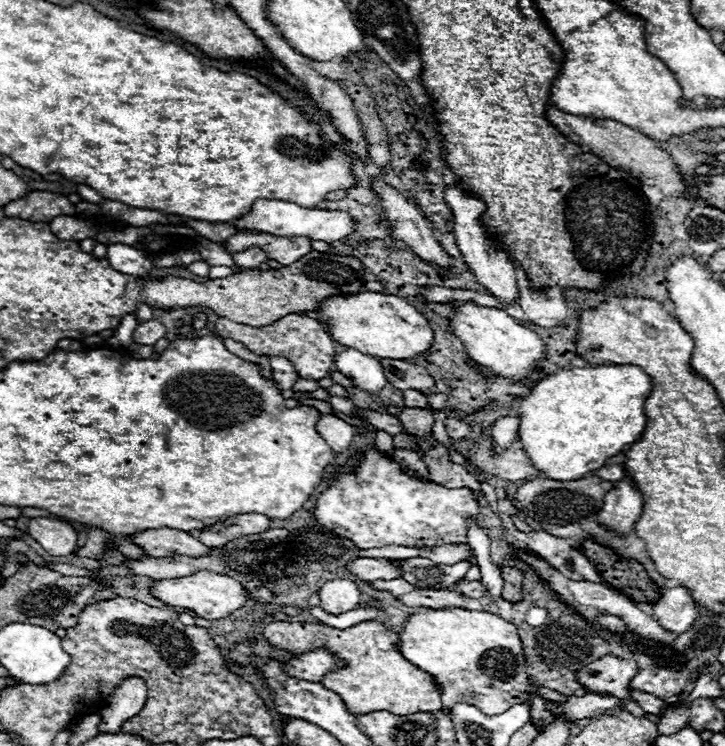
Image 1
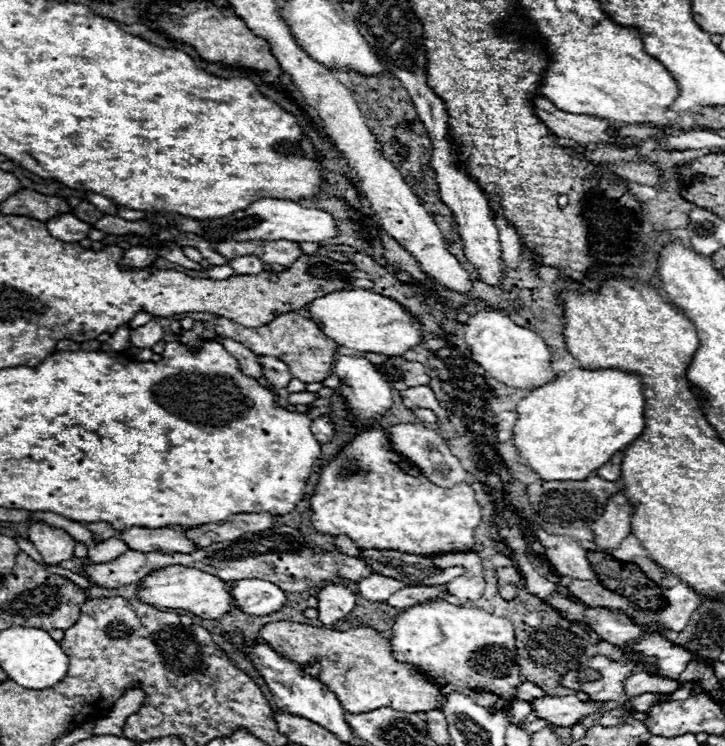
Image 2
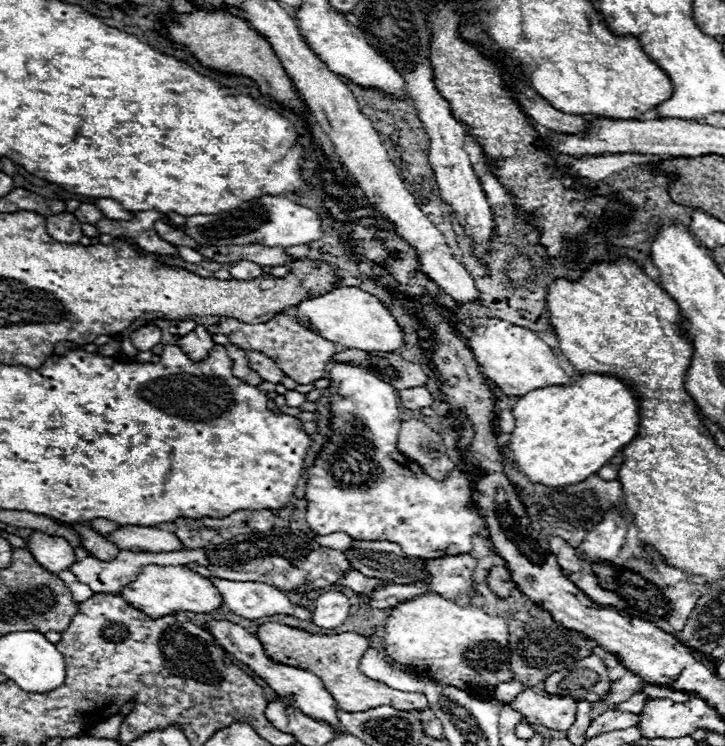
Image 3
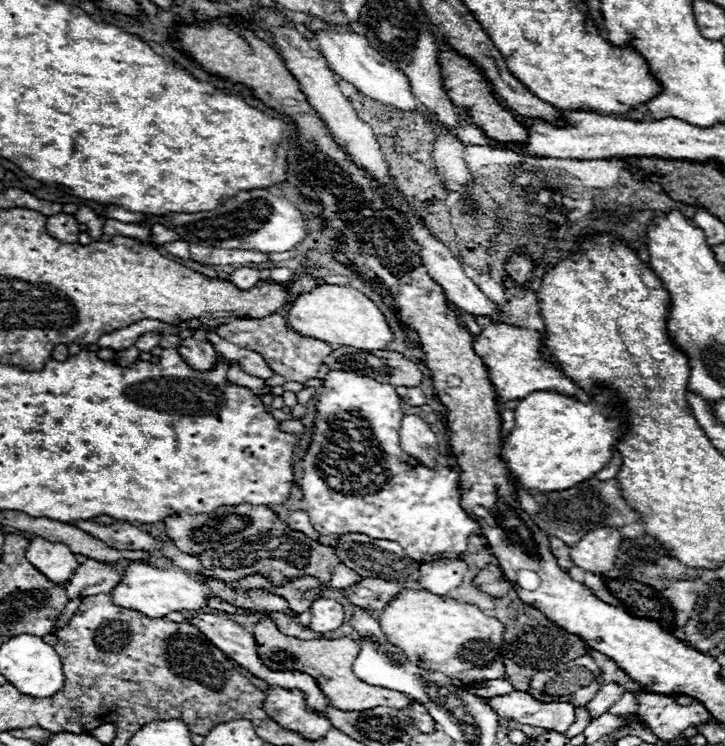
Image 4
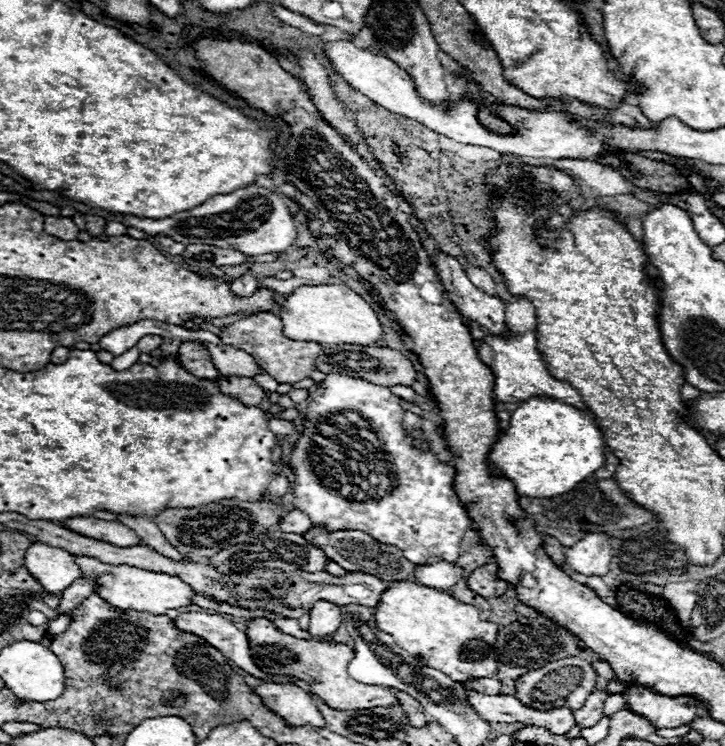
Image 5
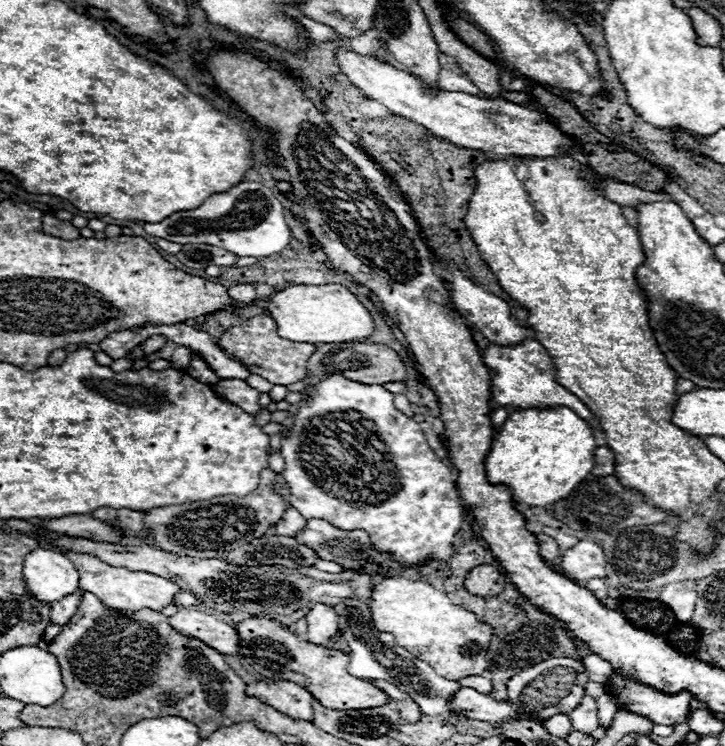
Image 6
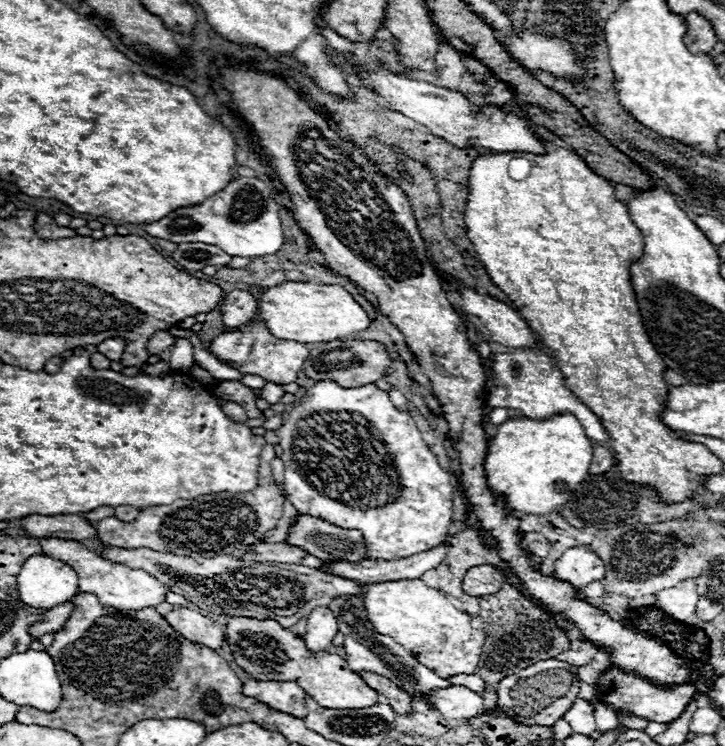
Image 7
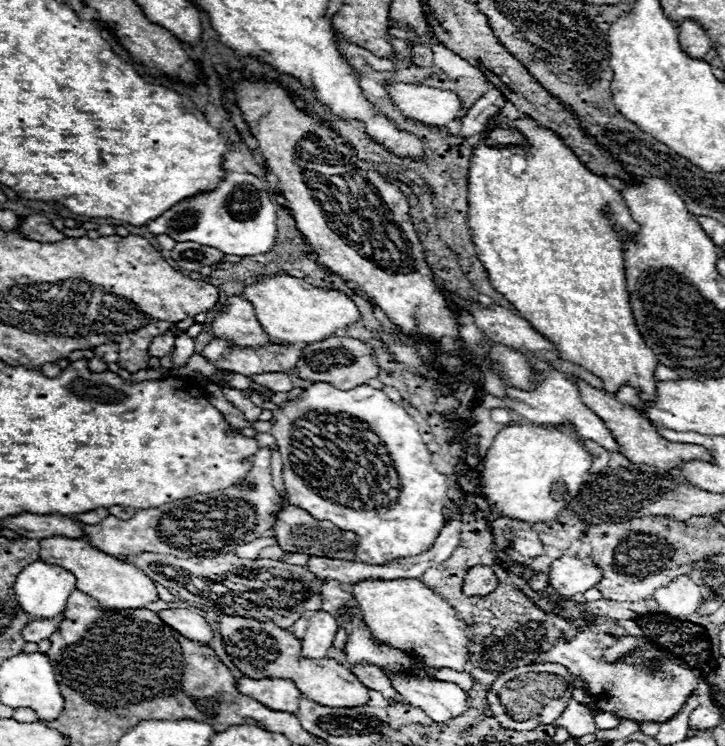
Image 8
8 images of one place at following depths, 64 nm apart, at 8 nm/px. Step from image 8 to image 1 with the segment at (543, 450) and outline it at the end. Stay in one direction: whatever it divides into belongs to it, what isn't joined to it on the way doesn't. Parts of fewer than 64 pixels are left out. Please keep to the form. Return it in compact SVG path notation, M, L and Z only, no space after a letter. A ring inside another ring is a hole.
M584 366L558 370L538 382L532 392L520 402L518 440L536 470L550 480L578 480L602 468L608 458L634 444L646 426L644 402L652 390L650 376L638 366Z

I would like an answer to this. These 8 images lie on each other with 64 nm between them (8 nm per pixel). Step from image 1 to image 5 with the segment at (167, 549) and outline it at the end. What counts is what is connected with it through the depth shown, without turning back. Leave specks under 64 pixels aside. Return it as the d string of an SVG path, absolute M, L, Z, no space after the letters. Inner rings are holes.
M68 518L66 522L60 522L60 526L66 526L68 530L74 530L76 534L102 540L120 548L140 544L138 536L120 522L104 522L96 518Z

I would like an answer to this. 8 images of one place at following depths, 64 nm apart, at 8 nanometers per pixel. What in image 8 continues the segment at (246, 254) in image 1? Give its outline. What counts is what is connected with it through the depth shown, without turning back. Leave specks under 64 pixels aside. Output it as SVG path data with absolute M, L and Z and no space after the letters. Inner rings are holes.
M230 296L216 308L208 332L212 338L226 338L240 348L262 348L274 344L258 324L252 304L242 296Z

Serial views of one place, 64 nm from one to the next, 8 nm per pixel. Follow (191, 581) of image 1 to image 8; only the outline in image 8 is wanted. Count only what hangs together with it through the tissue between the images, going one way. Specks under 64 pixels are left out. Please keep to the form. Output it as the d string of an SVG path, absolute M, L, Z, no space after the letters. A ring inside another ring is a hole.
M52 536L52 538L42 538L40 540L40 560L58 564L70 572L76 574L76 588L82 590L84 594L90 594L96 598L98 604L106 608L142 608L144 604L152 602L158 598L156 588L152 578L148 578L144 572L134 568L132 564L126 564L122 560L116 560L94 546L90 546L86 540L72 540L72 538L62 538L62 536Z

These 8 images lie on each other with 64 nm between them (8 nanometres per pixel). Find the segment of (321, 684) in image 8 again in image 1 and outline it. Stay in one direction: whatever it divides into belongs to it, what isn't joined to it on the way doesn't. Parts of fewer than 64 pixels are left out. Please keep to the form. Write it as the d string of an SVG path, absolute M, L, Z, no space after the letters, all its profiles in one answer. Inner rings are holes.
M270 622L264 626L262 636L280 650L290 650L290 654L304 654L304 650L328 648L346 662L344 668L332 670L322 678L322 684L336 692L350 714L368 714L376 710L388 710L398 716L416 714L416 712L436 712L442 710L440 692L430 678L412 662L404 660L396 650L398 634L384 628L380 622L360 622L346 630L336 630L326 624L308 624L308 622Z

